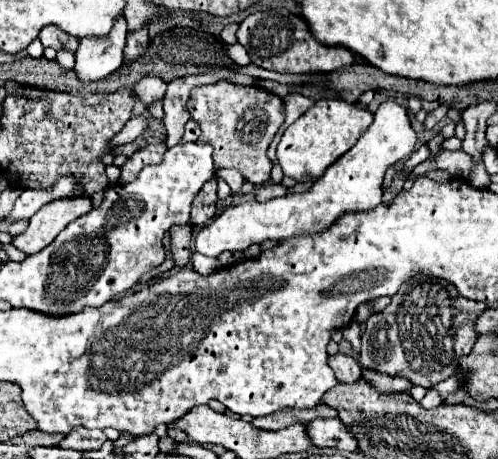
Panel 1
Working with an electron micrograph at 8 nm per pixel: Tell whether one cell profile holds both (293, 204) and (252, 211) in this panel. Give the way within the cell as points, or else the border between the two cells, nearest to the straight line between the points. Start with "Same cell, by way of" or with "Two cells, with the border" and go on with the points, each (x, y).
Same cell, by way of (275, 220)

